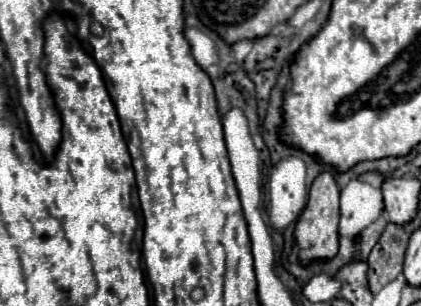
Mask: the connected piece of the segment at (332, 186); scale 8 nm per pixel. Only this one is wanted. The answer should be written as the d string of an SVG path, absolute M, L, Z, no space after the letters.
M327 171L319 173L309 189L309 201L303 209L297 227L295 227L295 241L299 249L299 259L303 265L315 259L331 259L337 255L339 249L339 185L335 177Z

